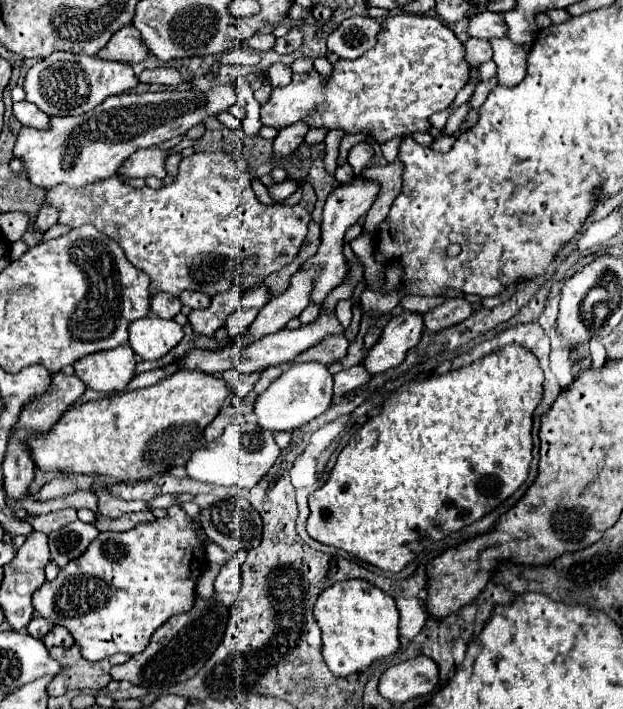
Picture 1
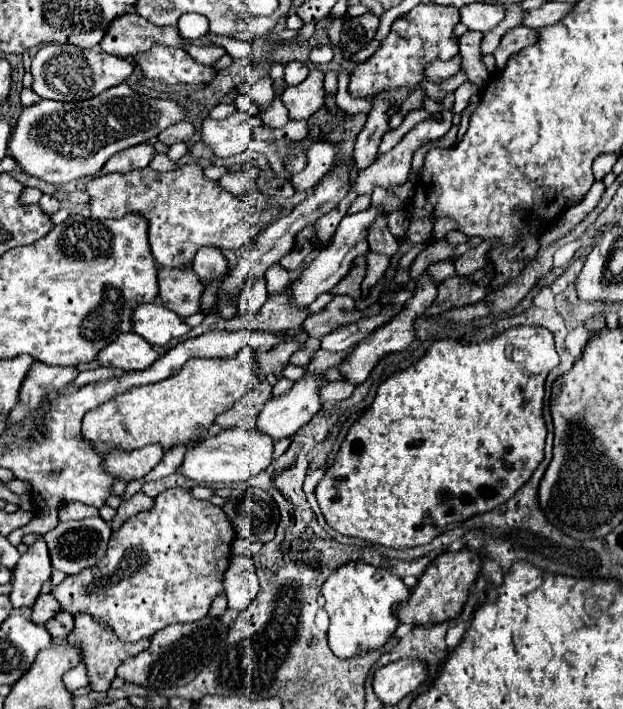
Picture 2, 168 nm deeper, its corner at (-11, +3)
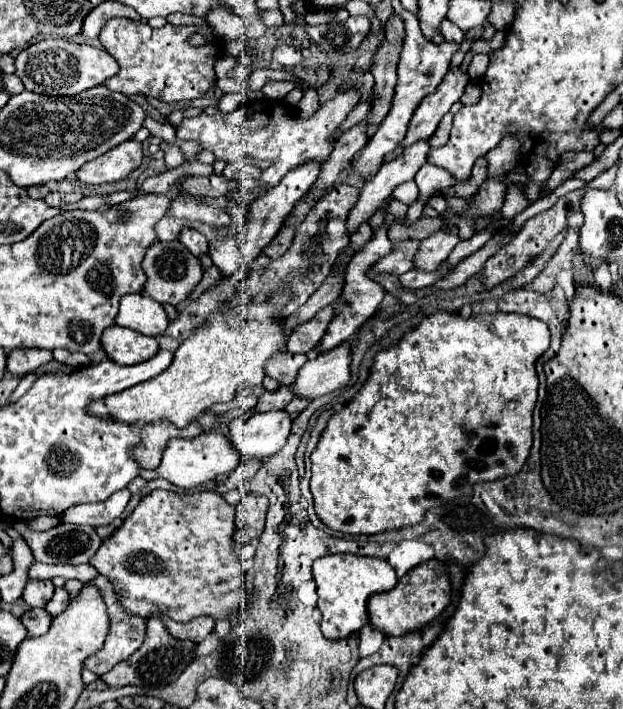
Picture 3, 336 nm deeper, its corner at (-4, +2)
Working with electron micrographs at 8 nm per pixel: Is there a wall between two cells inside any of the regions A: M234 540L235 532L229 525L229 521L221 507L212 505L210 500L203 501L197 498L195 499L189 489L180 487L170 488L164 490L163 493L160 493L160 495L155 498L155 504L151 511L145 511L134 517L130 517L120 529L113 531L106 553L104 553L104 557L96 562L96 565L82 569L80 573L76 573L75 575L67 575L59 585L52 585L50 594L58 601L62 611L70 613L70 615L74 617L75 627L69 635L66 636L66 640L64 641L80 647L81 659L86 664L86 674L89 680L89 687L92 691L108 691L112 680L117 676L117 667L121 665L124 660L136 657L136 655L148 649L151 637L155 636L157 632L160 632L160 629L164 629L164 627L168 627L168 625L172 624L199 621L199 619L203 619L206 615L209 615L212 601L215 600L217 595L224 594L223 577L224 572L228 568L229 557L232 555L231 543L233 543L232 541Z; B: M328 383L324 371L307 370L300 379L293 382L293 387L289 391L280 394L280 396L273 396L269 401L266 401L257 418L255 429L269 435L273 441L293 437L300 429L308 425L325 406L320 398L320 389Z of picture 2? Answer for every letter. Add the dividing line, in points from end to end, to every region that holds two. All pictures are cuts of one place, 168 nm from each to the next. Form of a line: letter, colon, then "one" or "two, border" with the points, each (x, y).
A: two, border (73, 616), (77, 612), (87, 613), (119, 640), (133, 643), (149, 640)
B: one

